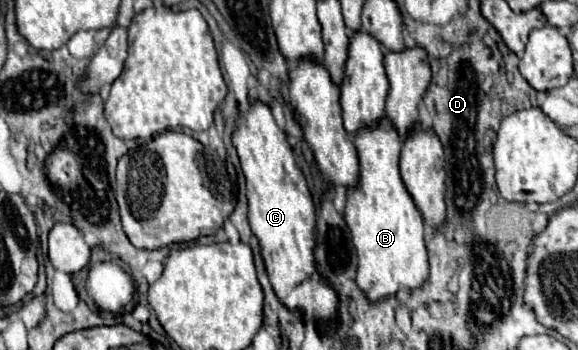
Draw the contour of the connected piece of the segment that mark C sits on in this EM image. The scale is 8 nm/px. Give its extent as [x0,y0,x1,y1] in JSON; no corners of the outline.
[232,101,338,331]

